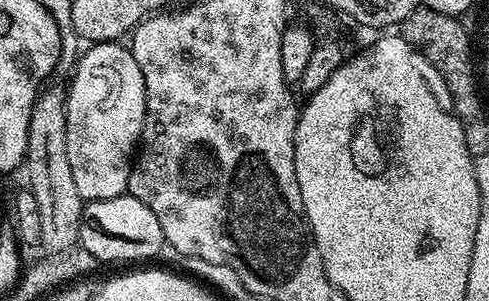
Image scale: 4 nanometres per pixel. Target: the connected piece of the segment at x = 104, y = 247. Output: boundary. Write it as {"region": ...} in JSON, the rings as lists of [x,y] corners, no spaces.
{"region":[[[124,195],[113,199],[89,201],[83,206],[78,244],[91,252],[99,263],[105,261],[143,261],[165,249],[161,223],[141,199]]]}

